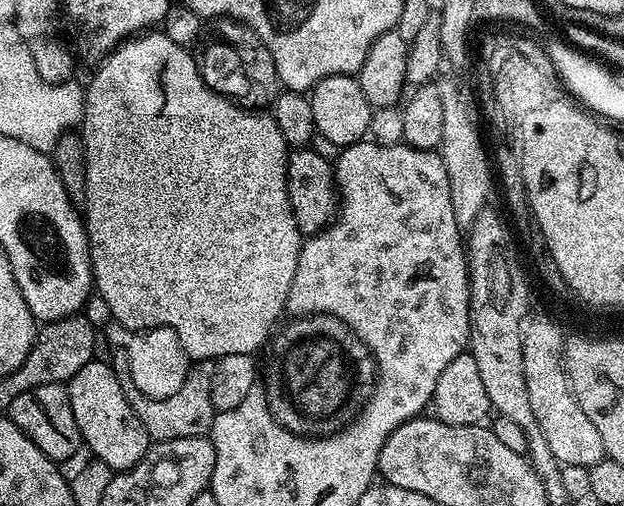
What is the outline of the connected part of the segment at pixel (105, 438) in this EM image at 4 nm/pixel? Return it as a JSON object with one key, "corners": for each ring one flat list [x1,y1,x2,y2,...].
{"corners":[[94,358,67,382,71,410,75,410,75,422,81,431,83,444,98,460,107,462,114,470,124,470,135,466,145,457,151,447,149,435,127,402,117,381,112,363]]}

